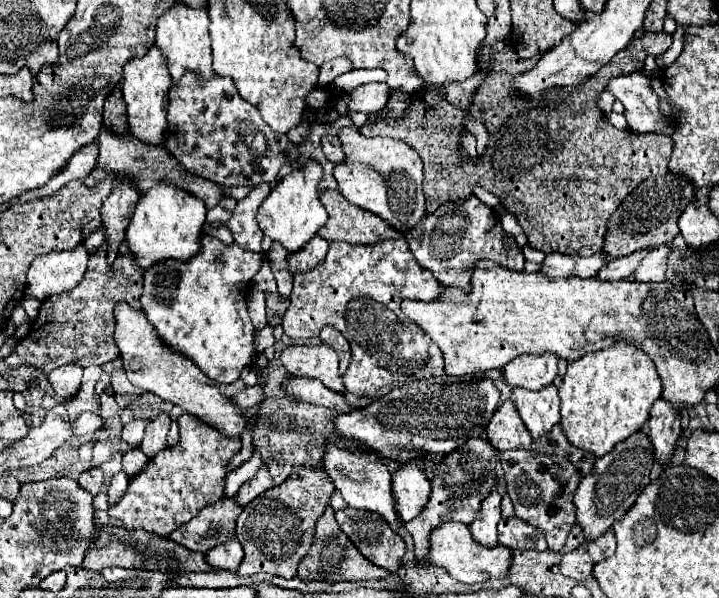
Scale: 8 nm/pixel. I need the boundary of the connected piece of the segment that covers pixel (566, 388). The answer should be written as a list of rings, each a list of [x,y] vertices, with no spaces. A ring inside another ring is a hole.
[[[616,341],[612,347],[568,363],[568,371],[558,389],[562,399],[562,431],[574,447],[592,451],[596,457],[606,455],[616,443],[638,431],[648,421],[652,403],[662,395],[662,383],[652,359],[642,349],[624,341]]]

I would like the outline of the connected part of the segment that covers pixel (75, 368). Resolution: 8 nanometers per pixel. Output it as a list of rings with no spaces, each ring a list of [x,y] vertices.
[[[68,363],[62,365],[58,369],[54,369],[48,375],[48,381],[52,385],[52,389],[56,391],[56,395],[60,397],[70,397],[76,393],[76,389],[80,387],[82,381],[82,367],[78,363]]]

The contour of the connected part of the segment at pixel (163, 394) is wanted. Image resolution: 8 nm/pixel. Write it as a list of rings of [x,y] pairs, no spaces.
[[[120,301],[114,307],[114,317],[116,317],[114,341],[120,349],[124,371],[134,387],[180,405],[190,415],[206,421],[212,427],[218,427],[218,431],[224,431],[224,435],[242,435],[244,427],[252,423],[252,417],[244,419],[242,417],[244,411],[238,411],[238,407],[230,403],[230,397],[220,393],[218,383],[214,383],[198,367],[194,367],[194,363],[188,357],[162,343],[158,331],[154,329],[152,323],[148,323],[144,311],[138,311],[128,303]]]

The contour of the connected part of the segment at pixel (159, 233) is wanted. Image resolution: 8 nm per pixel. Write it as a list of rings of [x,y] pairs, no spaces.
[[[156,183],[138,201],[138,207],[126,229],[128,249],[140,267],[150,267],[164,259],[190,259],[200,249],[200,233],[206,221],[206,205],[196,195],[174,187],[174,183]]]

